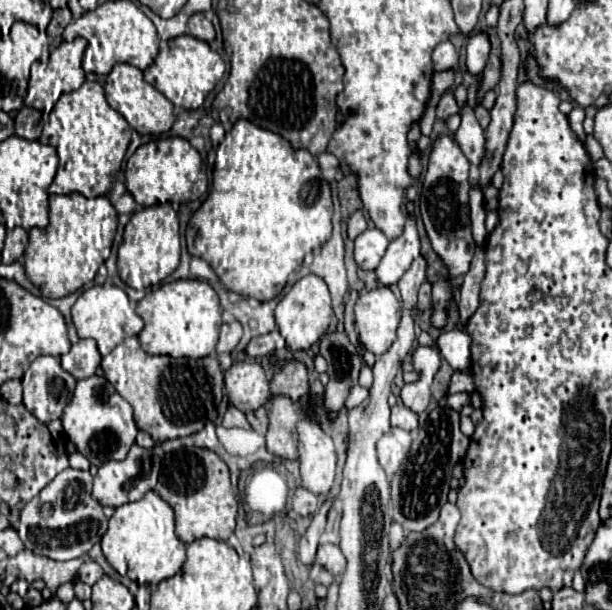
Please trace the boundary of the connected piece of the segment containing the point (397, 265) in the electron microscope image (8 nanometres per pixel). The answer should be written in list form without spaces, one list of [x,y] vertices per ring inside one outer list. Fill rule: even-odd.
[[[407,201],[405,208],[409,212],[405,229],[397,239],[389,243],[387,253],[383,255],[379,267],[375,269],[379,281],[387,287],[395,285],[403,277],[403,273],[411,267],[413,259],[417,259],[419,255],[419,235],[417,235],[416,221],[413,217],[414,204]]]

